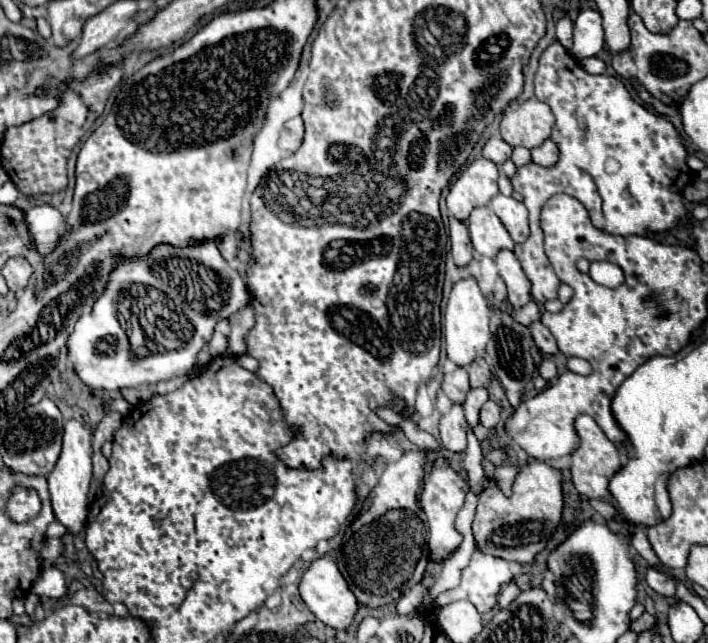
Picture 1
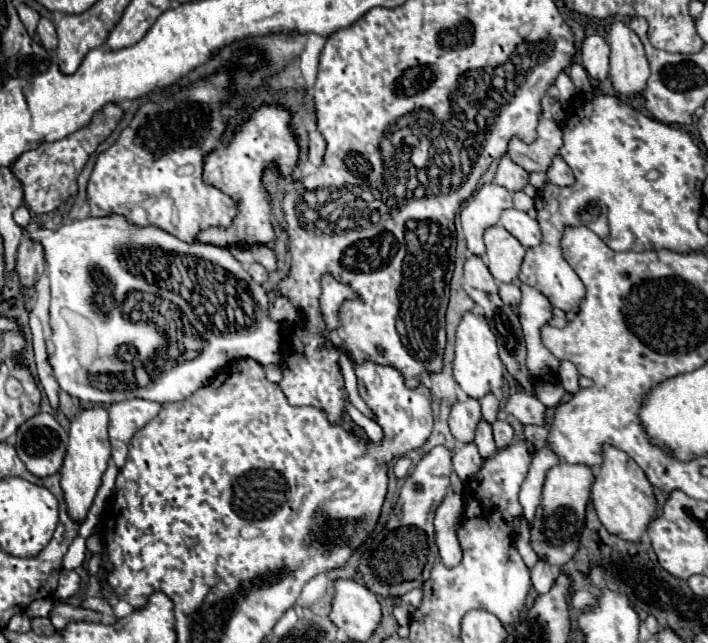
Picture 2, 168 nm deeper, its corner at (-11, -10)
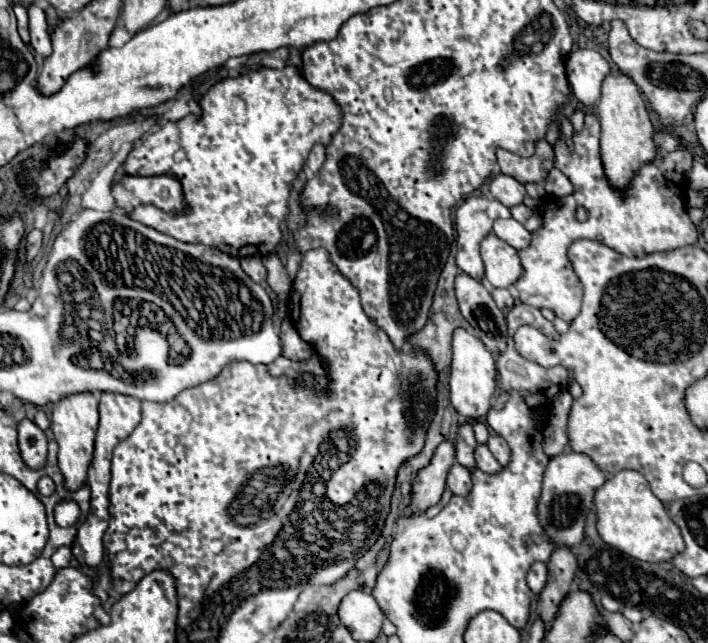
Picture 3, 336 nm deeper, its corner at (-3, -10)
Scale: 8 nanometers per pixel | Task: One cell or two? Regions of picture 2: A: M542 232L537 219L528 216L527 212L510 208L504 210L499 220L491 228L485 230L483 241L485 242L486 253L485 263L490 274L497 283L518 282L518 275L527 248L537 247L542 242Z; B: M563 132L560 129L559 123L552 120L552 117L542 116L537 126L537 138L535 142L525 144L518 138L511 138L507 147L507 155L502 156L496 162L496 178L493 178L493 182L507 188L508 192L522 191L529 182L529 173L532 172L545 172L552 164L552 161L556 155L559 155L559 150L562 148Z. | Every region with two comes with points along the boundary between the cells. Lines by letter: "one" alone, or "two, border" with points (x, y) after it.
A: two, border (498, 224), (512, 236), (525, 249)
B: two, border (507, 154), (517, 163), (528, 173)

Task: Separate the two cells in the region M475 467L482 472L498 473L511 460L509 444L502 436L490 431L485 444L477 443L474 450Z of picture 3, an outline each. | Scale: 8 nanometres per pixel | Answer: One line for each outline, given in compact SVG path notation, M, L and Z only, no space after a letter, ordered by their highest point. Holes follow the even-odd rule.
M490 431L486 446L488 446L490 452L492 452L494 458L498 460L501 466L506 466L511 460L509 444L502 436L499 436L499 434L494 431Z
M477 443L474 450L475 467L478 467L482 472L498 473L503 466L501 466L490 452L488 446L482 443Z

